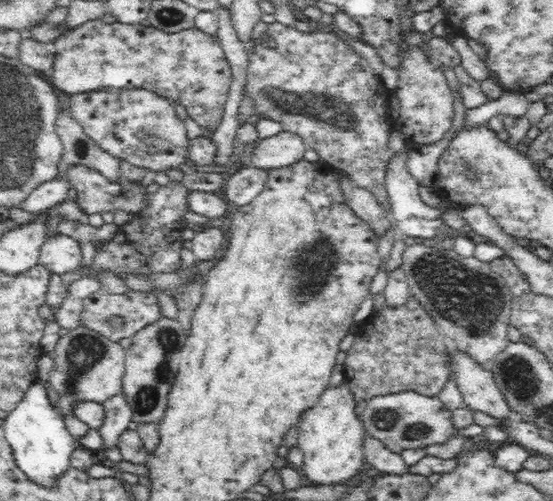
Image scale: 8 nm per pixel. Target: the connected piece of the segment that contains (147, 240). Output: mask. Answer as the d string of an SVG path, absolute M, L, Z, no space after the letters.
M171 180L170 184L161 186L149 198L148 206L140 215L133 216L130 222L126 222L117 228L116 234L112 236L111 240L102 244L98 251L96 251L95 259L92 264L95 267L106 268L115 275L118 274L120 278L132 276L132 274L178 274L183 275L184 266L182 266L182 230L186 228L186 214L192 212L188 196L192 196L194 191L186 188L180 181Z

